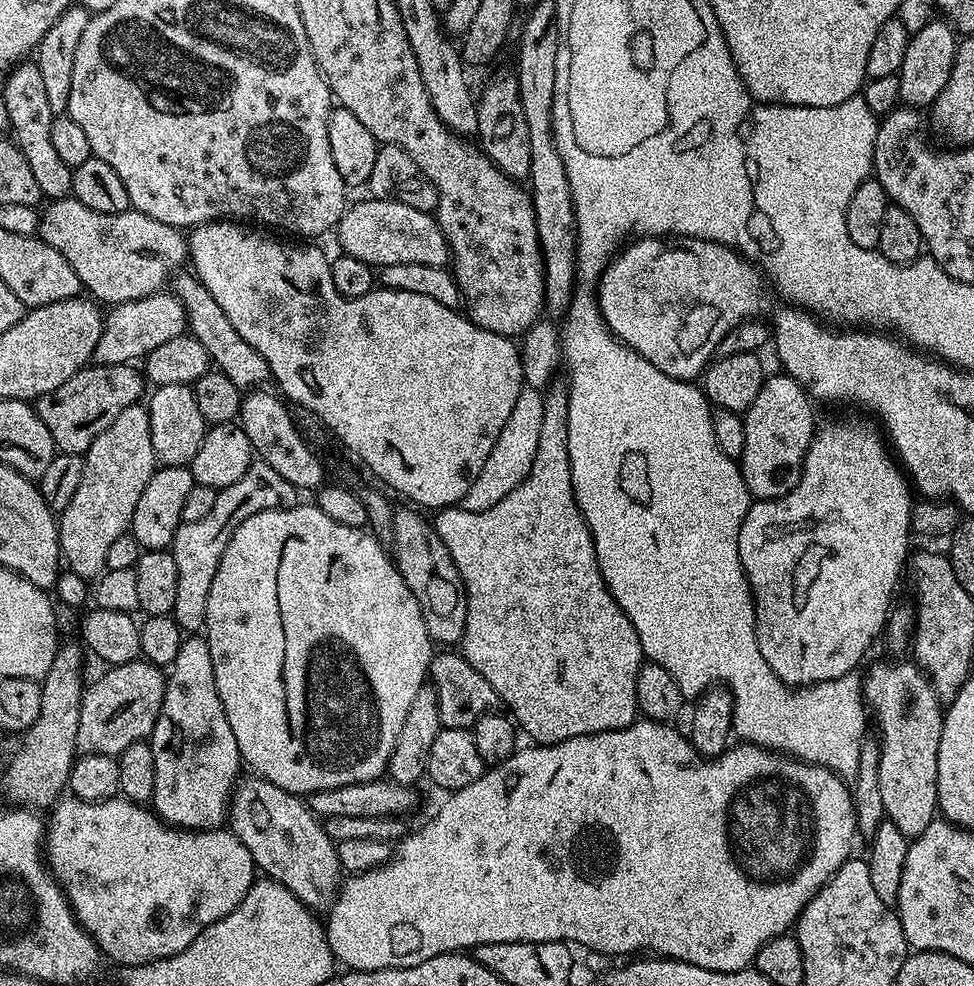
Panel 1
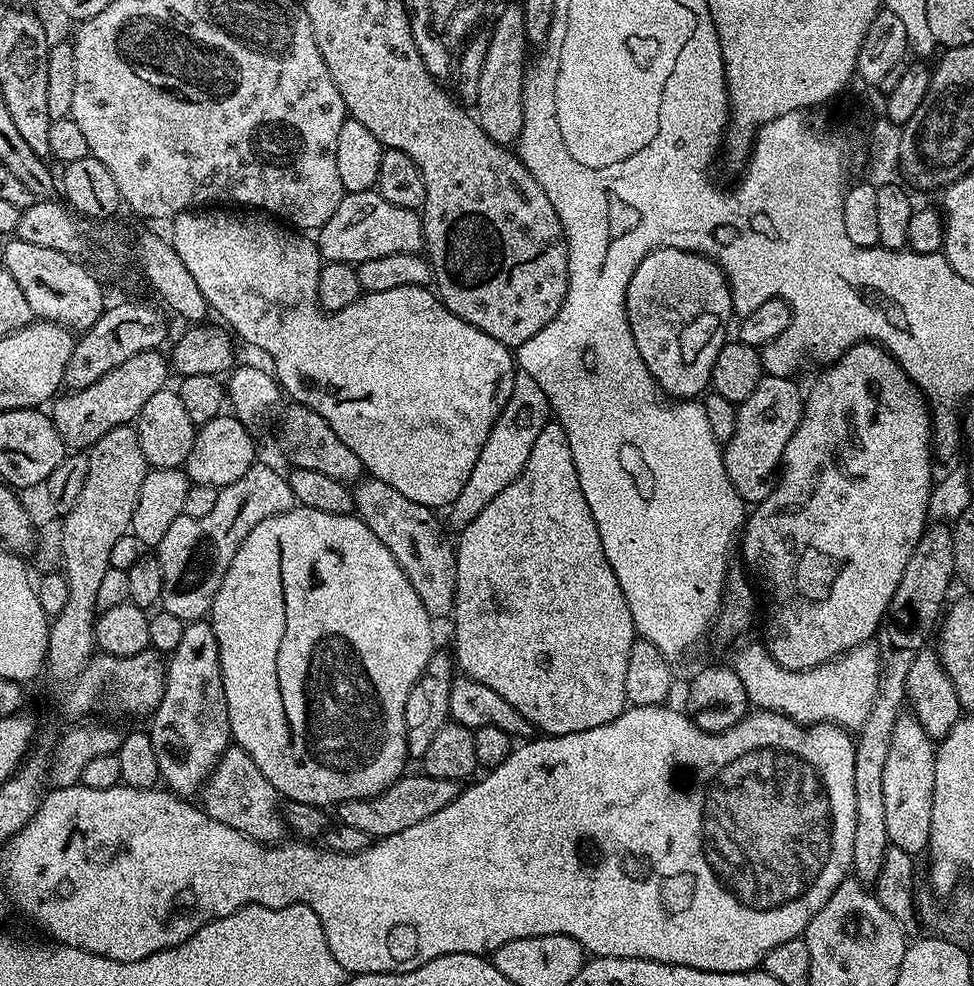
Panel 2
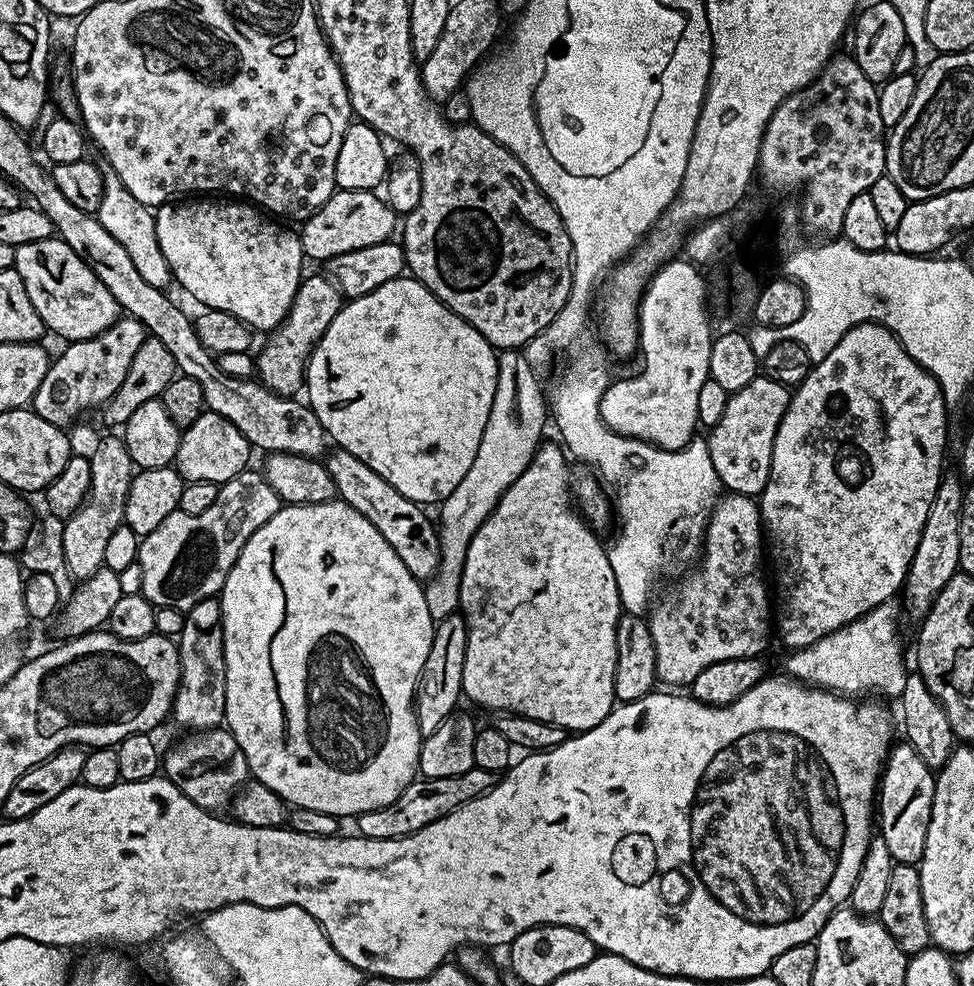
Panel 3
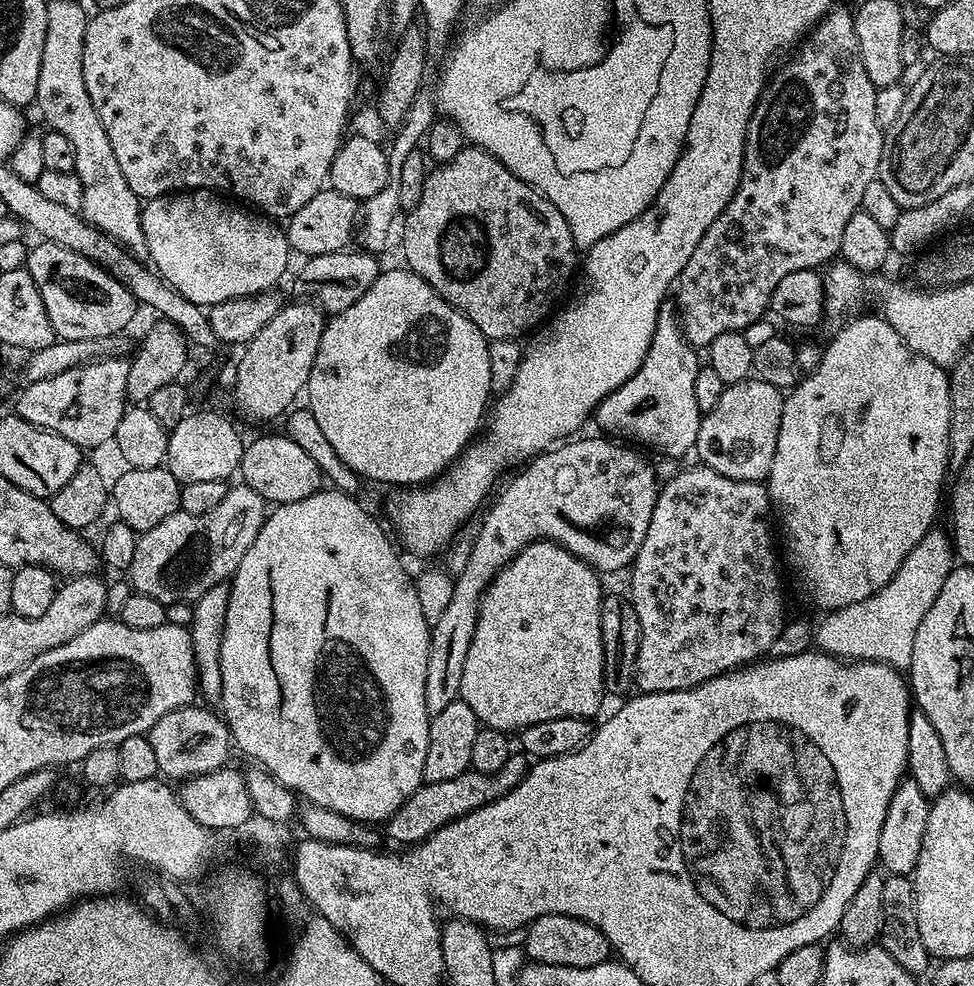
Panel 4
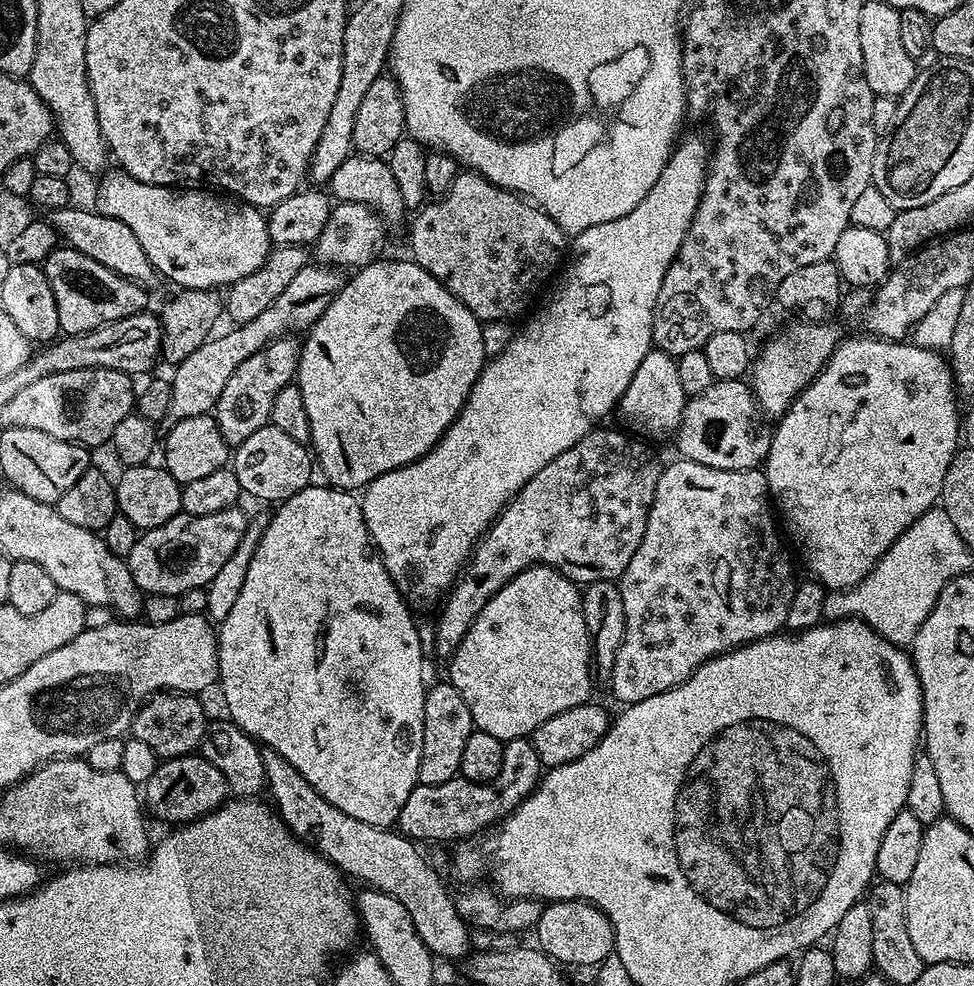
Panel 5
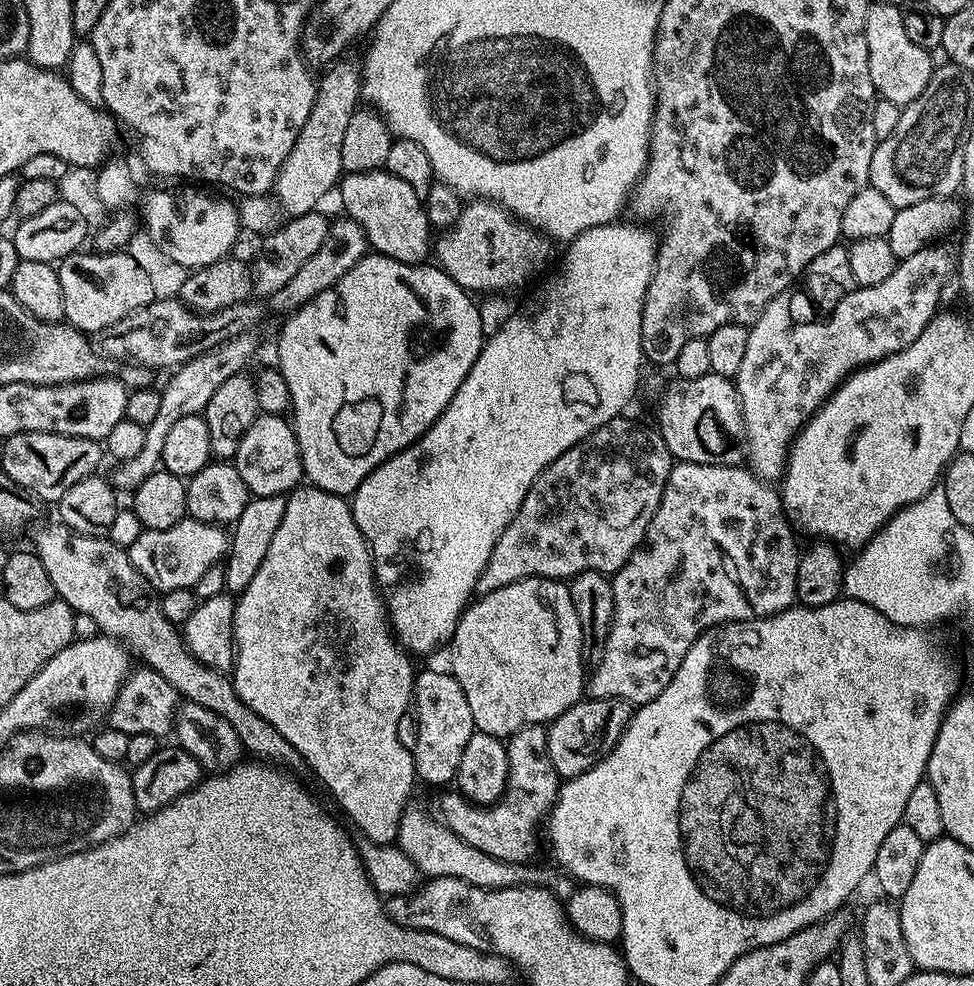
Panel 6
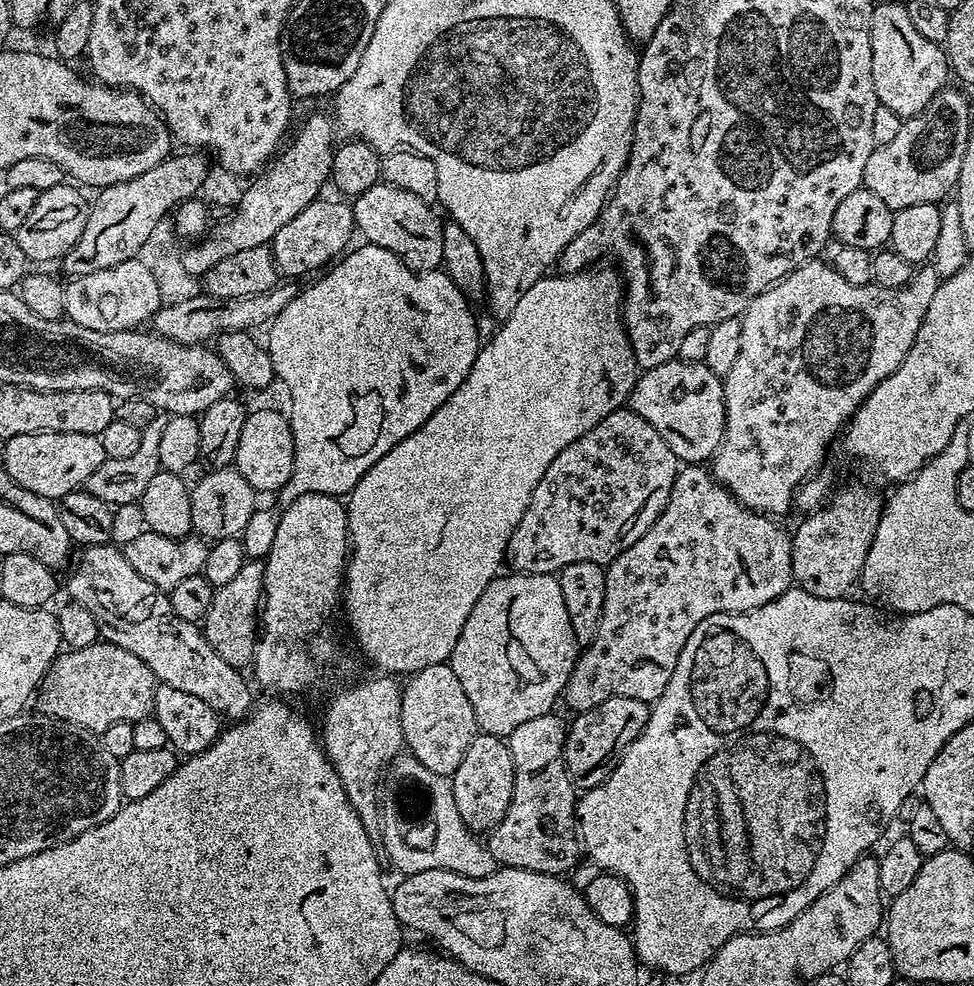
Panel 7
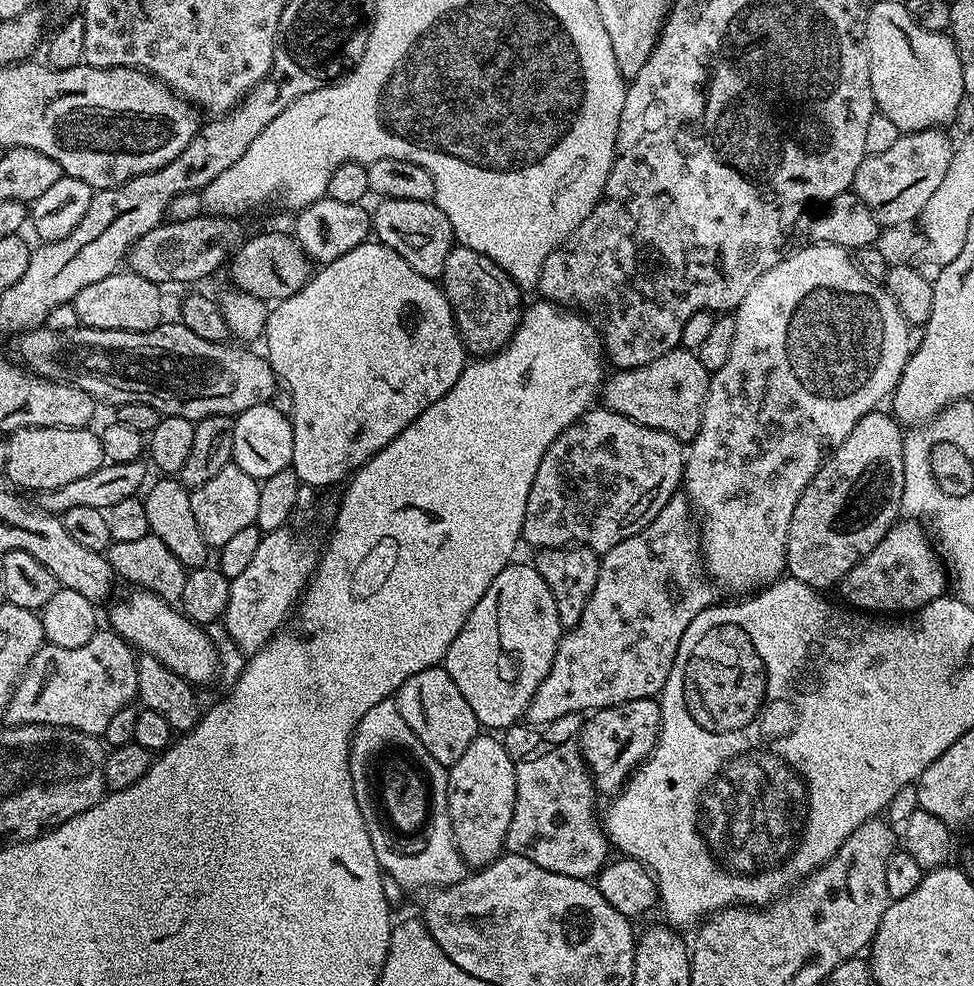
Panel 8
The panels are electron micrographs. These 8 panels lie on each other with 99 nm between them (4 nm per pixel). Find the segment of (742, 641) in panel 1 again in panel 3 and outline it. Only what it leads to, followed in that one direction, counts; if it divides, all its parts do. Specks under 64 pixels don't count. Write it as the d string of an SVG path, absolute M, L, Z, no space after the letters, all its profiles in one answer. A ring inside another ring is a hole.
M572 284L570 298L566 298L566 306L558 310L558 318L554 318L554 322L550 322L546 330L542 330L529 344L524 345L522 351L537 370L543 370L555 358L556 352L565 352L568 355L568 365L556 380L556 393L550 396L550 416L553 421L556 419L556 428L560 431L559 439L563 447L573 457L576 455L582 463L589 464L593 468L589 469L605 485L616 484L614 516L617 521L620 519L620 529L616 532L616 541L608 548L608 557L614 570L614 582L618 582L621 609L629 616L644 616L654 596L652 583L655 582L656 575L668 564L668 552L681 552L682 555L688 556L695 548L697 551L701 547L712 509L716 507L716 502L722 495L722 485L714 470L714 462L710 462L707 439L693 438L686 447L679 448L677 452L662 450L644 440L635 440L618 434L610 430L606 422L602 422L600 417L602 394L608 388L614 373L608 365L609 353L594 335L593 325L592 328L588 325L588 308L590 312L593 304L594 297L590 293L576 292L576 287ZM899 603L874 606L874 610L862 614L862 618L826 634L826 638L820 638L816 644L793 651L783 671L801 684L827 688L845 698L876 694L872 692L885 692L892 698L899 698L910 675L909 669L904 669L904 648L896 629L900 616Z

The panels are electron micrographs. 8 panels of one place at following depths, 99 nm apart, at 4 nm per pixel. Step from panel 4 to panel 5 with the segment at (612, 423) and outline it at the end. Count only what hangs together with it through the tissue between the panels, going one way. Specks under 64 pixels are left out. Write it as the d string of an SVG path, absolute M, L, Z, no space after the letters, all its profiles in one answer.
M659 350L650 351L646 358L642 358L642 366L638 366L634 378L630 378L630 386L626 386L624 397L618 405L618 412L628 419L629 429L637 428L632 430L637 433L645 432L640 434L648 437L664 436L667 432L669 435L680 427L686 397L682 390L682 382L678 379L676 361L677 357Z

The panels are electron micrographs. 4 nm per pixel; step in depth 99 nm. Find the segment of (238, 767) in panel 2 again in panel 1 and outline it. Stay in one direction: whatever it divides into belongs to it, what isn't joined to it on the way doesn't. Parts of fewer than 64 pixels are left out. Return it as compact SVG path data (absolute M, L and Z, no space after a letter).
M255 774L246 776L232 790L226 817L230 831L240 839L242 846L250 850L252 861L267 879L276 880L282 886L286 886L286 890L294 893L304 905L312 909L313 913L327 913L336 900L337 891L342 883L342 869L336 853L336 841L329 838L323 823L301 797L282 790L269 780L262 780Z

